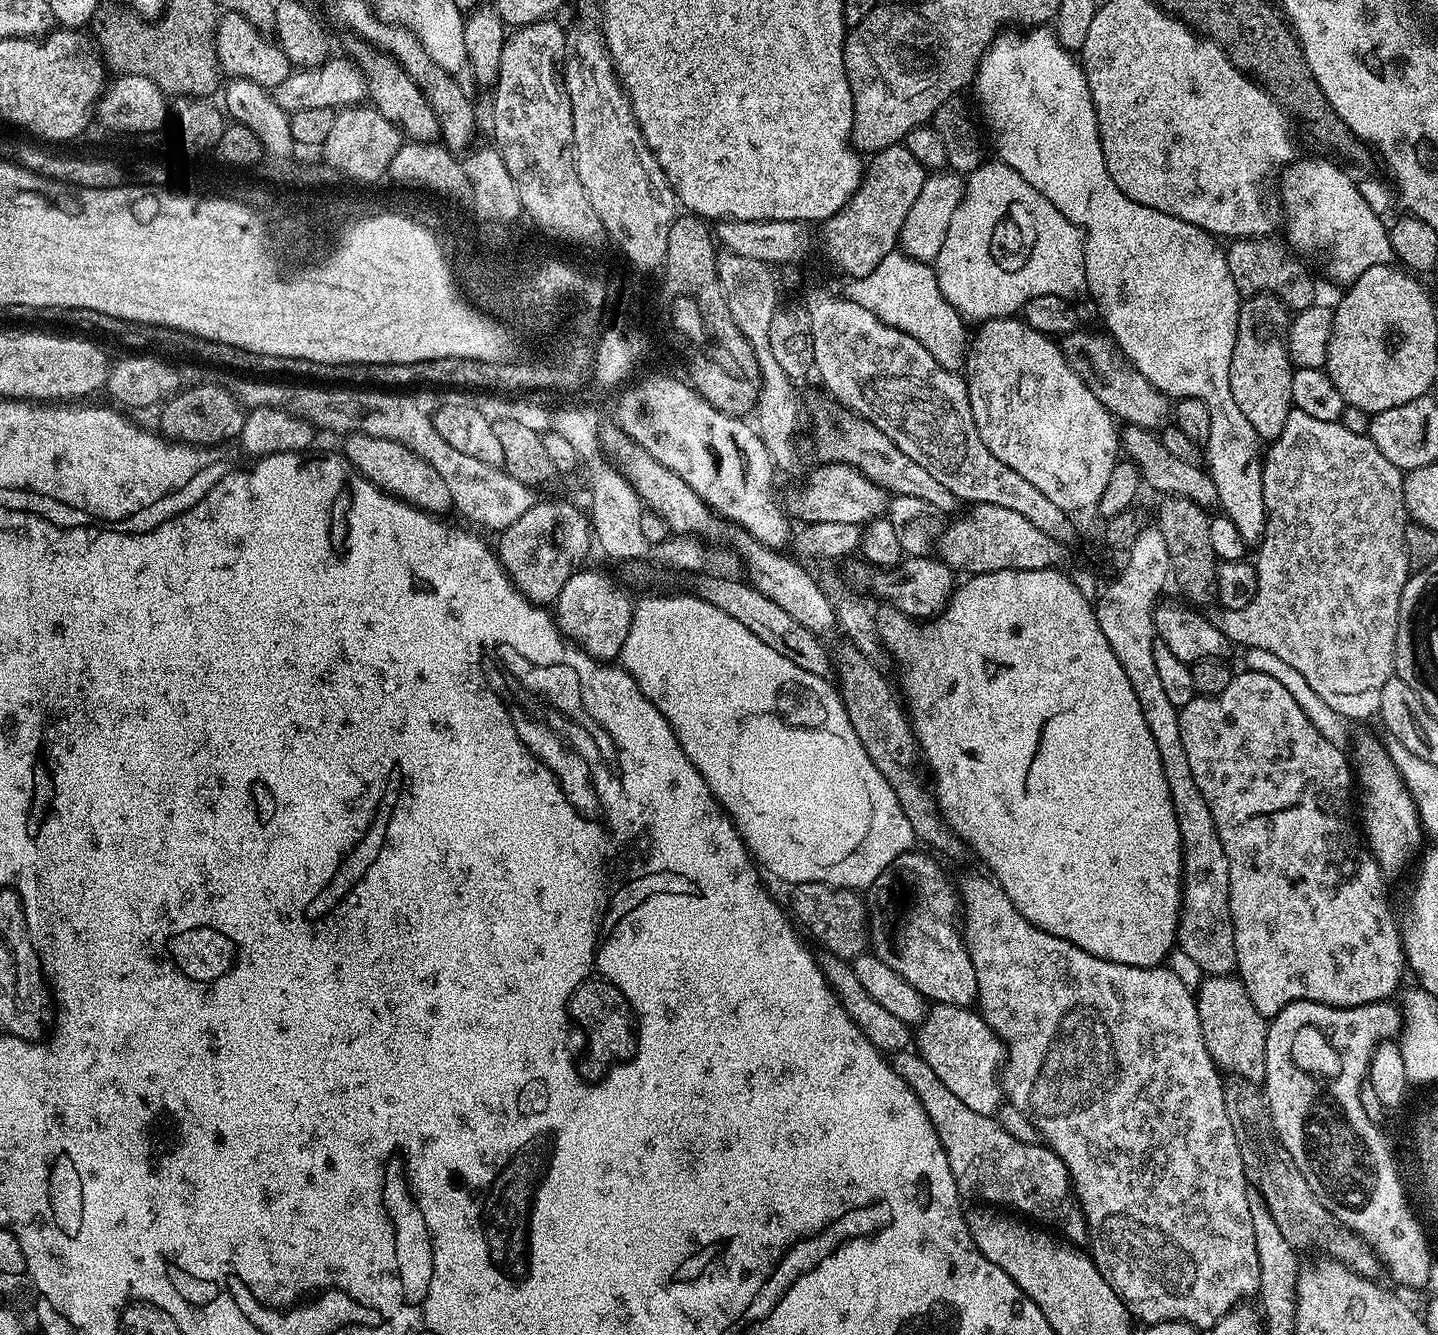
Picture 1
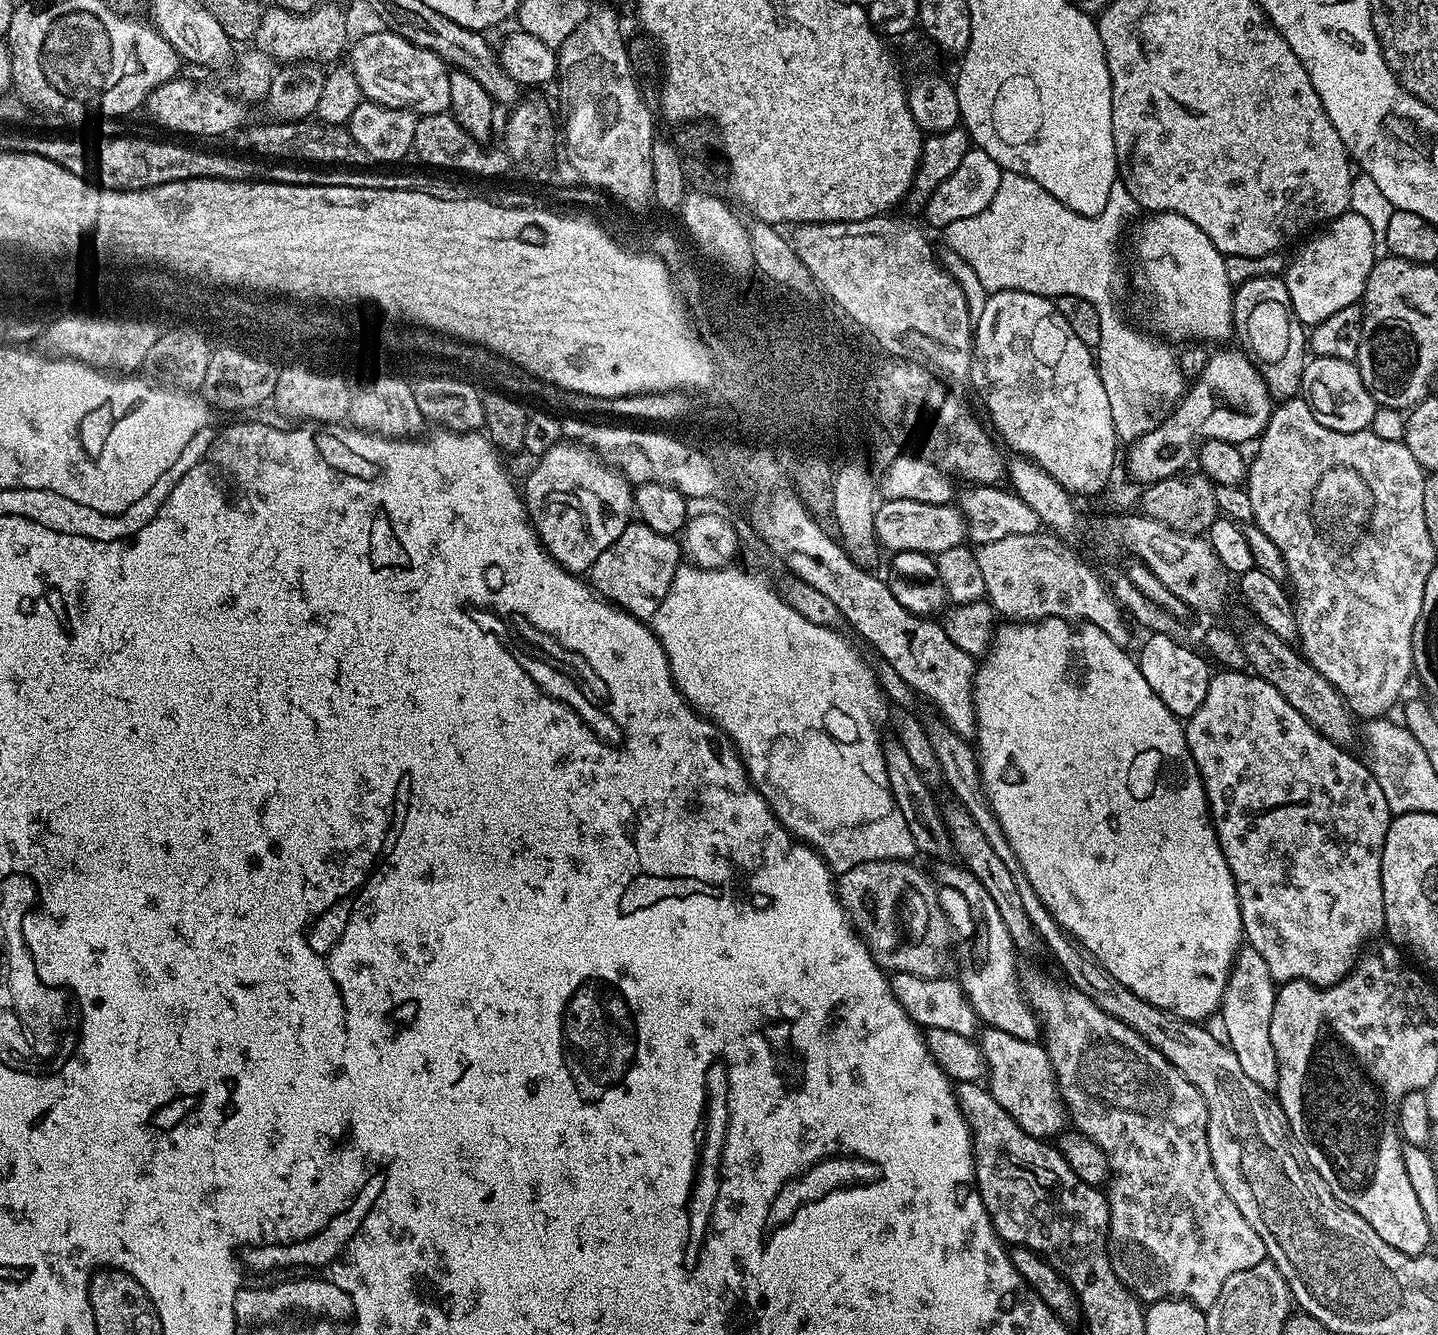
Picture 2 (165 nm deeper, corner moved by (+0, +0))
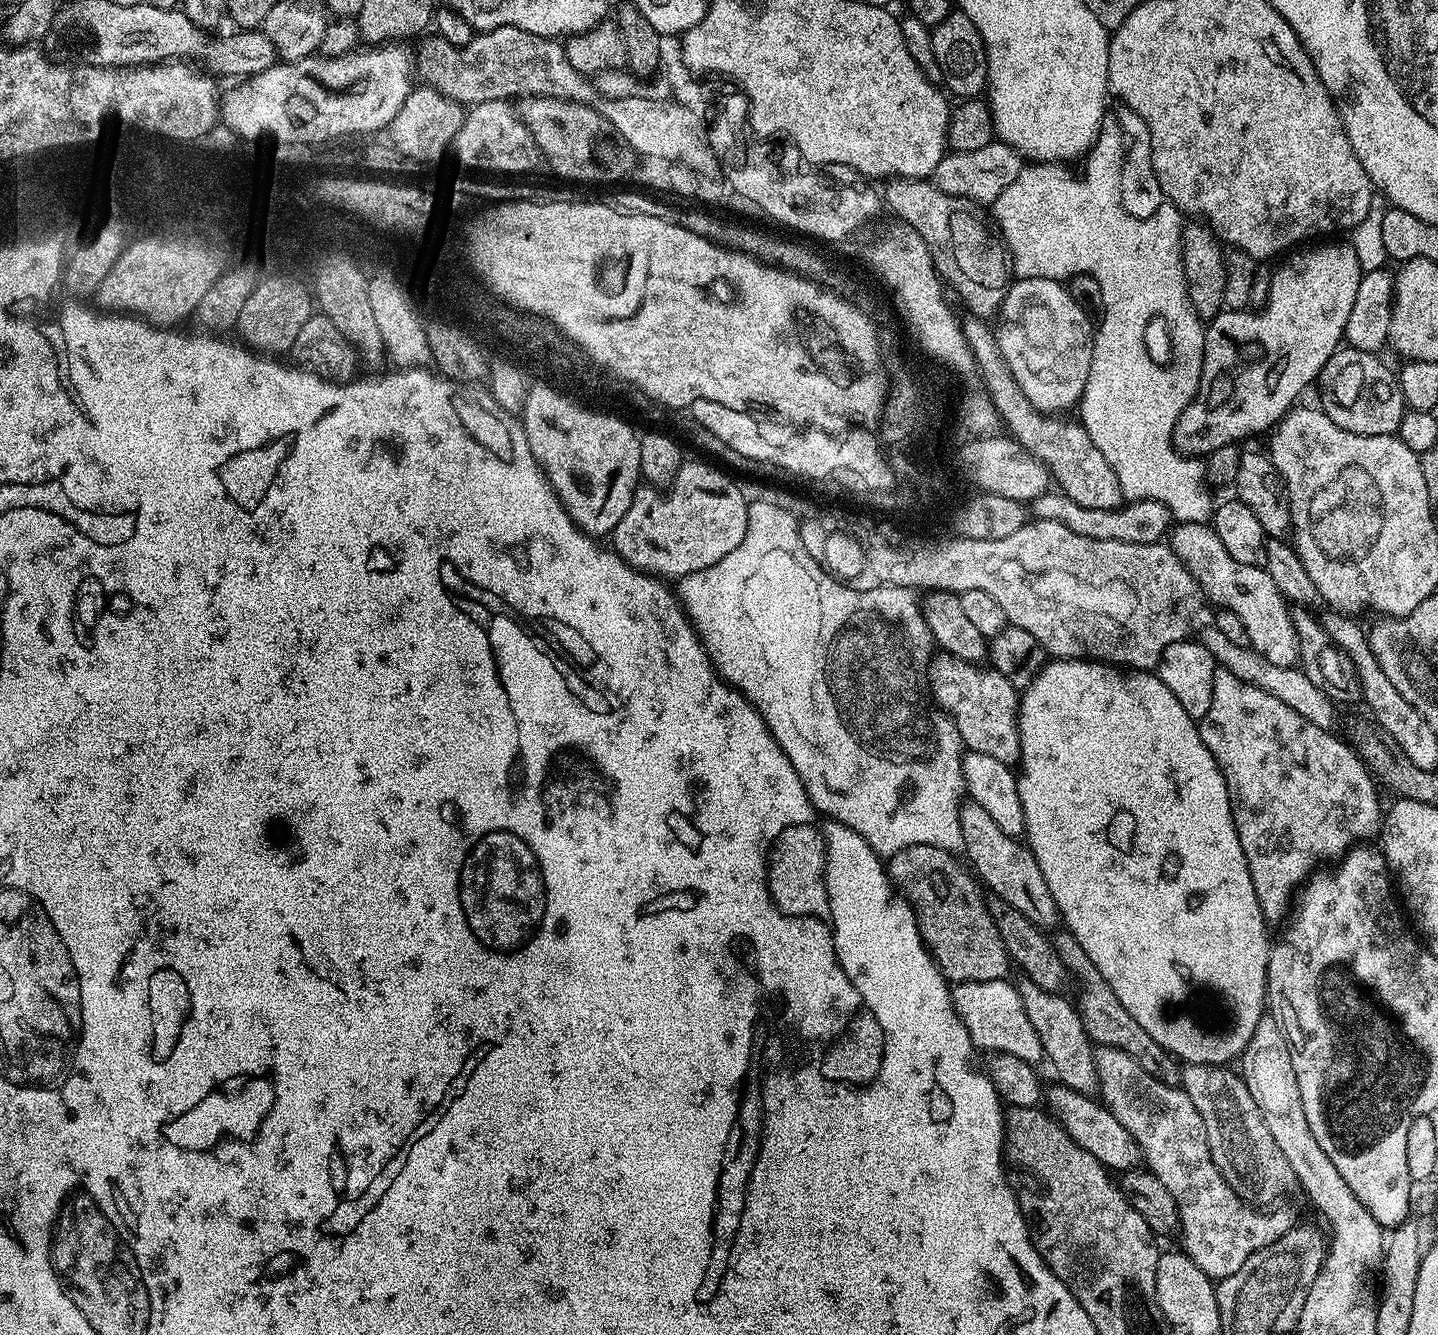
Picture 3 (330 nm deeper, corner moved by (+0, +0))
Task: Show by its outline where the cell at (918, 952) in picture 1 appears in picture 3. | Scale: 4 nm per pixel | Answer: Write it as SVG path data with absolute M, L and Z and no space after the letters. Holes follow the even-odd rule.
M1024 978L1021 981L1018 987L1022 1006L1026 1006L1026 1016L1033 1023L1034 1030L1038 1030L1047 1063L1052 1063L1052 1068L1056 1071L1055 1079L1075 1092L1095 1093L1100 1079L1096 1073L1094 1043L1083 1028L1077 1005L1071 999L1068 1001L1064 994L1040 989L1030 979Z

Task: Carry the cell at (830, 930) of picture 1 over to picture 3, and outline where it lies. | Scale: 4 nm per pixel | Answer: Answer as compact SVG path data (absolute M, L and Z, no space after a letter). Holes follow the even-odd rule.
M929 844L906 846L906 850L898 850L893 856L887 857L886 867L889 880L899 889L904 899L916 909L916 921L920 923L924 944L928 947L932 959L944 973L945 980L958 985L962 982L1002 980L1009 975L1008 950L988 909L985 889L971 867L959 855Z

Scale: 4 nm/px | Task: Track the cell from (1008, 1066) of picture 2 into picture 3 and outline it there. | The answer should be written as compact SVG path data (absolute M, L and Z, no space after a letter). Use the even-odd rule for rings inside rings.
M1059 1082L1053 1085L1046 1092L1046 1104L1047 1100L1049 1104L1047 1107L1055 1120L1064 1127L1066 1134L1070 1134L1070 1138L1078 1142L1078 1146L1082 1146L1082 1150L1090 1150L1090 1154L1094 1154L1094 1158L1098 1158L1098 1162L1102 1162L1109 1170L1118 1168L1117 1171L1124 1172L1141 1167L1142 1157L1138 1142L1130 1138L1130 1130L1126 1130L1126 1126L1122 1126L1122 1122L1118 1122L1118 1118L1114 1118L1114 1114L1110 1114L1110 1110L1099 1099L1070 1090Z

